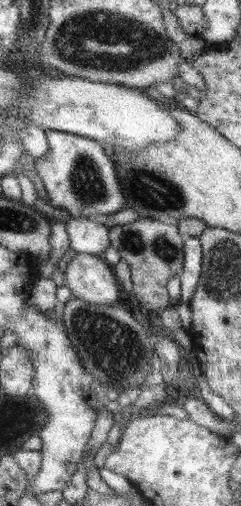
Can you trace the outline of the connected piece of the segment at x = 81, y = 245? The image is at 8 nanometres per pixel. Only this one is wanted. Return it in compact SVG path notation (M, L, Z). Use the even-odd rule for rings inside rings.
M71 218L66 221L66 230L70 247L76 253L103 257L104 251L111 245L109 228L87 218Z

